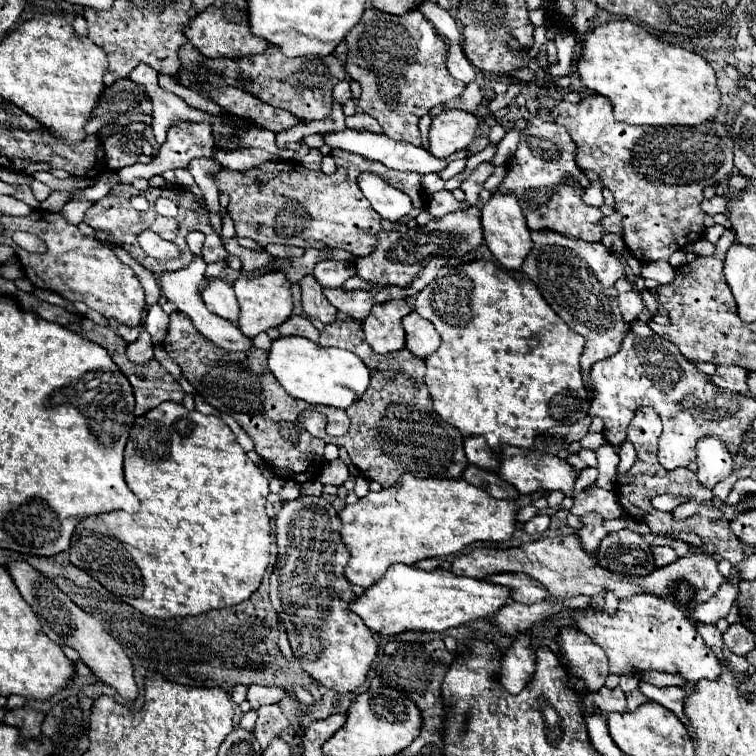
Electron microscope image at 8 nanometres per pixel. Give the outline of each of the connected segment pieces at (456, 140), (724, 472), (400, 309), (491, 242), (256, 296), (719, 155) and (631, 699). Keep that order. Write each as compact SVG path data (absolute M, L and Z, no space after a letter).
M442 111L432 119L430 125L430 153L436 157L448 157L454 151L466 149L476 139L480 123L482 117L468 111Z
M714 435L702 437L698 441L698 445L696 445L696 465L698 465L698 469L696 469L698 479L710 489L718 481L726 479L734 469L732 455L728 453L722 439L718 439Z
M392 299L372 307L370 315L362 323L362 329L374 353L394 353L404 349L402 317L410 311L412 309L406 299Z
M494 191L490 201L482 207L482 231L484 231L484 241L496 261L504 265L506 269L520 269L524 263L526 255L532 249L532 239L530 239L530 229L526 227L524 213L518 205L518 197L514 193L500 193Z
M268 271L254 277L246 277L246 275L238 277L234 283L234 291L240 303L240 319L238 319L240 331L246 337L256 337L262 331L268 331L270 327L278 327L280 323L284 323L292 315L292 307L294 307L290 287L292 283L282 271Z
M590 95L578 103L560 101L550 117L554 123L564 125L572 139L578 143L578 167L582 171L596 171L600 181L614 193L614 209L622 215L622 239L630 253L640 263L652 263L658 259L668 261L668 257L684 249L690 243L696 243L704 235L704 217L700 209L704 199L704 187L724 181L732 173L732 139L722 123L710 121L698 127L646 127L646 125L628 125L618 123L612 117L610 101L604 95Z
M634 689L632 693L628 693L628 711L634 711L634 709L638 709L638 705L642 705L642 703L646 703L646 701L650 701L640 689Z

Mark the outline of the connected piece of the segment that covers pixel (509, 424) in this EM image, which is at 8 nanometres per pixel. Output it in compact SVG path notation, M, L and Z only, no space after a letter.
M476 259L476 261L460 263L456 267L446 265L438 271L436 279L414 297L414 311L418 315L426 317L428 321L432 321L438 335L442 337L438 351L434 355L430 355L430 359L426 359L426 377L424 377L426 385L430 389L432 401L434 401L434 411L446 423L454 425L464 437L482 435L482 437L486 437L486 441L492 449L498 449L500 445L514 445L514 447L522 447L522 449L532 449L534 435L540 435L542 431L554 427L556 423L576 423L578 419L584 419L588 415L590 391L586 389L584 379L582 379L582 371L580 371L580 353L584 347L584 339L576 331L572 331L550 309L550 305L546 305L546 299L540 295L538 287L534 287L534 283L530 283L530 279L516 279L516 277L508 275L508 271L504 271L494 261L488 261L488 259Z

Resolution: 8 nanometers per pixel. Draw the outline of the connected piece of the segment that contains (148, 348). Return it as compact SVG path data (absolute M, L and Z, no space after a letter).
M146 331L140 333L140 337L128 345L126 355L132 363L136 365L146 365L150 359L154 359L154 351L152 351L152 339Z

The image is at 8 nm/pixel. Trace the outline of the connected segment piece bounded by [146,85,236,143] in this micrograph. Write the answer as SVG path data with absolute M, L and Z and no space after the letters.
M154 85L152 89L146 89L146 93L150 95L152 105L154 105L152 131L154 131L154 137L156 137L158 143L166 141L166 133L168 133L170 125L187 121L202 122L207 119L212 122L214 133L230 135L236 131L228 123L225 125L222 117L190 107L184 99L180 99L178 95L170 93L170 91L164 91L160 85Z

